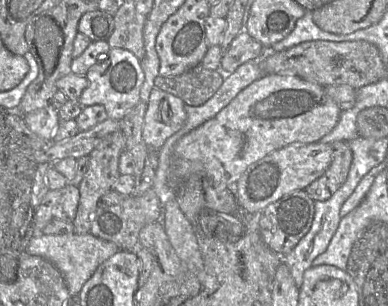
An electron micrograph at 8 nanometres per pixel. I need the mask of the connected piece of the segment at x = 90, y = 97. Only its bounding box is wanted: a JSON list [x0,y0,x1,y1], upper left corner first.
[78,48,145,121]

